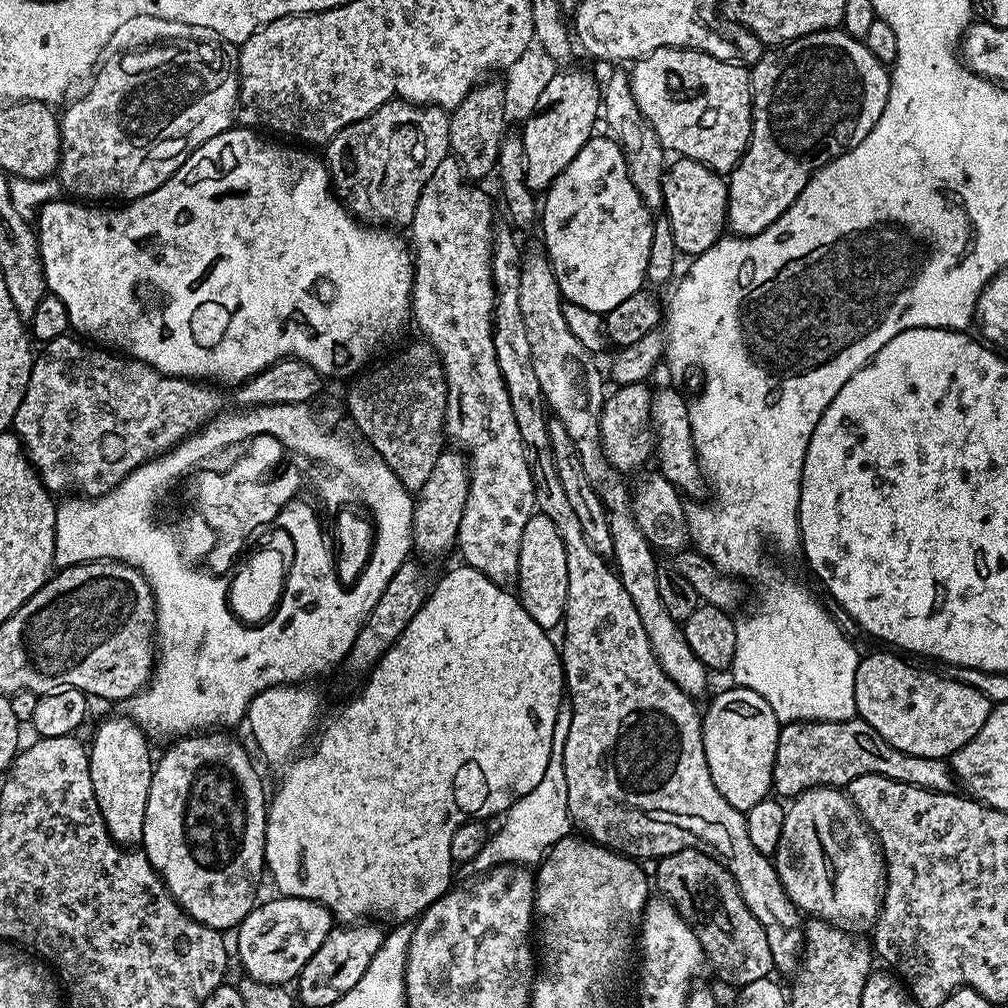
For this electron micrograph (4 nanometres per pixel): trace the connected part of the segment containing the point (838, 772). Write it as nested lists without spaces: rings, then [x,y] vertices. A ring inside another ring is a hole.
[[[809,720],[781,727],[772,775],[777,797],[795,798],[808,788],[843,789],[854,778],[862,778],[866,774],[878,774],[931,792],[952,792],[954,788],[954,777],[947,759],[906,754],[890,746],[890,742],[886,742],[886,738],[882,738],[882,734],[878,734],[865,720]]]

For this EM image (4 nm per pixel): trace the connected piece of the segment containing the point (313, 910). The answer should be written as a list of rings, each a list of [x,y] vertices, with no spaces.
[[[277,895],[276,900],[257,903],[252,913],[235,929],[234,956],[244,967],[243,975],[262,984],[287,985],[299,977],[301,970],[314,958],[318,946],[334,930],[334,917],[327,908],[312,900]]]

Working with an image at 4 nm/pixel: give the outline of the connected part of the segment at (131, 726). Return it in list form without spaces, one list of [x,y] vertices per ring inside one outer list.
[[[116,716],[113,720],[104,720],[96,728],[92,736],[92,744],[88,748],[88,765],[90,766],[90,782],[94,782],[94,798],[98,798],[98,810],[102,814],[104,824],[112,839],[121,846],[136,846],[144,838],[144,819],[146,818],[146,802],[150,794],[154,756],[148,753],[149,739],[140,727],[130,718],[124,720]]]

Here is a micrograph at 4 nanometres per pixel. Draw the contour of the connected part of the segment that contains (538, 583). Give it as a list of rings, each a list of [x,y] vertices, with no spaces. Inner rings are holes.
[[[537,511],[526,522],[526,530],[522,530],[522,546],[518,554],[518,599],[520,605],[546,630],[559,625],[564,618],[564,603],[568,600],[568,579],[566,578],[566,546],[562,542],[562,534],[558,534],[558,526],[550,522],[548,512]]]

